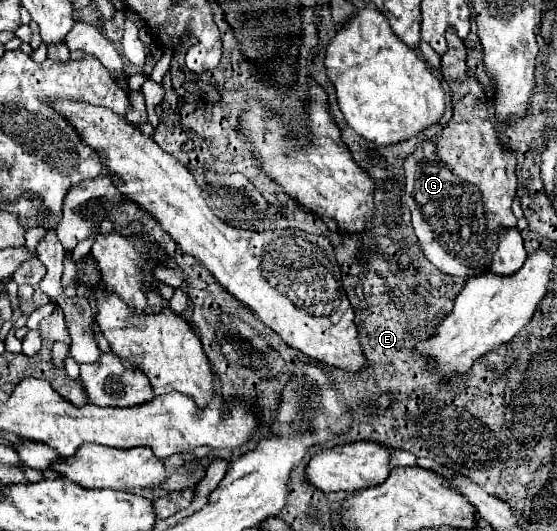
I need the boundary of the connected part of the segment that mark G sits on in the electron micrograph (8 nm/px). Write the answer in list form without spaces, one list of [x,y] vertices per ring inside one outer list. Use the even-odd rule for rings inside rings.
[[[469,78],[469,94],[453,104],[453,118],[437,134],[437,138],[421,144],[415,154],[405,160],[405,178],[407,178],[407,206],[413,214],[413,228],[419,238],[421,252],[427,260],[447,276],[473,278],[489,270],[493,252],[497,248],[499,232],[503,228],[517,226],[517,218],[511,212],[511,204],[517,192],[517,174],[515,174],[515,154],[507,152],[499,140],[497,132],[487,116],[487,96],[477,78]],[[457,122],[463,124],[463,130],[457,130]]]

